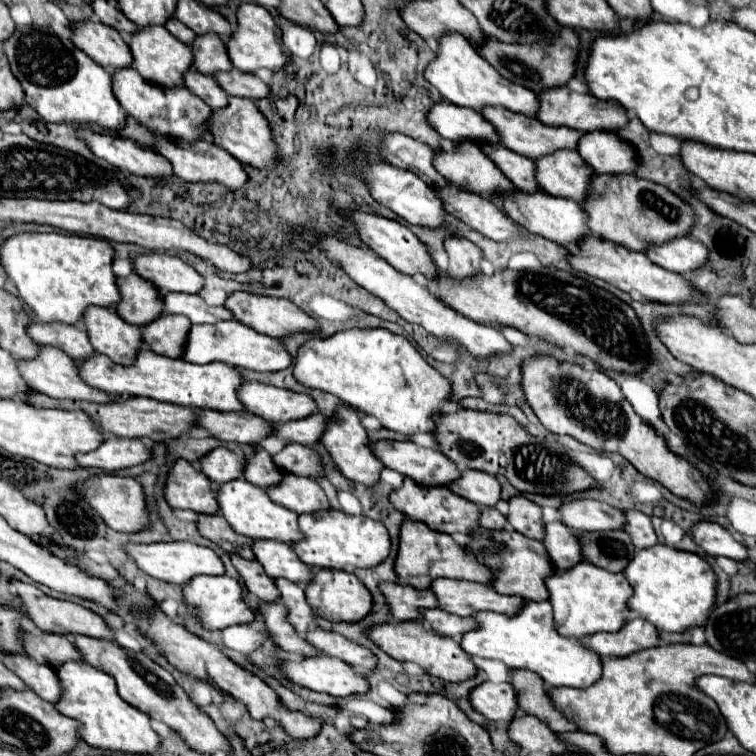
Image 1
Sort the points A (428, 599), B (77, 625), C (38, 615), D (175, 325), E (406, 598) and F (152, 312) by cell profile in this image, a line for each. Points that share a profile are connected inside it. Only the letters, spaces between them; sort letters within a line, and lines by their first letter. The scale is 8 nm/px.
A E
B C
D
F

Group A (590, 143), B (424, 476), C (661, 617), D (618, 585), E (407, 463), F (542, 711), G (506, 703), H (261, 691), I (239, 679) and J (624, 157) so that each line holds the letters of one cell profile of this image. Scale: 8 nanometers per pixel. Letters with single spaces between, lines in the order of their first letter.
A J
B E
C
D
F
G
H I

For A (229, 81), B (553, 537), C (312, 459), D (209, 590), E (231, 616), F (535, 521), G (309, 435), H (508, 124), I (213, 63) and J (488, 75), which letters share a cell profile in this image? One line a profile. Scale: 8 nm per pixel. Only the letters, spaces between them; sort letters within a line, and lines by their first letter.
A
B
C
D E
F
G
H
I
J

